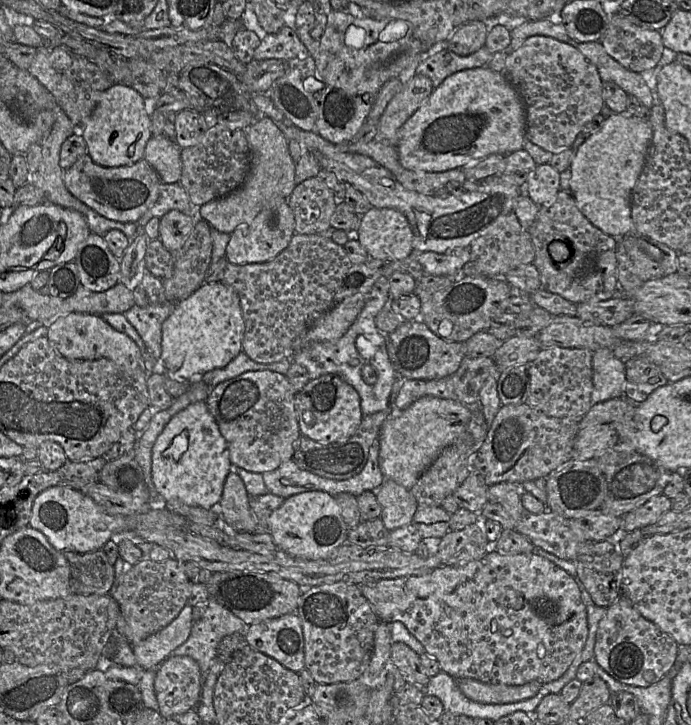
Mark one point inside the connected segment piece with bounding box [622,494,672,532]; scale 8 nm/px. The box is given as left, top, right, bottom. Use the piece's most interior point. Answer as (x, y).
(650, 512)

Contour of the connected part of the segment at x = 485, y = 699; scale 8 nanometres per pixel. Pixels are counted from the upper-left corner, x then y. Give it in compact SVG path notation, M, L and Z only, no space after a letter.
M472 678L456 679L461 692L470 700L485 704L505 704L529 699L542 684L532 681L523 685L487 684Z

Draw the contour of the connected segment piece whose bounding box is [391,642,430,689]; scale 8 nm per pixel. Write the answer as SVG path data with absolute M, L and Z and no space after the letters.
M403 642L391 645L391 663L401 672L406 682L425 689L430 677L422 666L419 654Z

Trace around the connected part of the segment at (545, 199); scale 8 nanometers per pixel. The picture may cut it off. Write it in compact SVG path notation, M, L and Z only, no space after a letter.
M550 164L537 165L524 187L524 192L539 206L549 204L560 190L560 173Z

